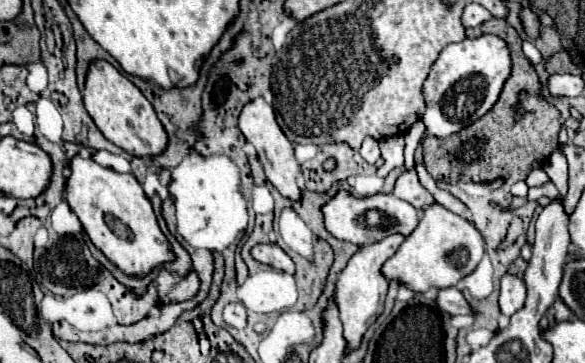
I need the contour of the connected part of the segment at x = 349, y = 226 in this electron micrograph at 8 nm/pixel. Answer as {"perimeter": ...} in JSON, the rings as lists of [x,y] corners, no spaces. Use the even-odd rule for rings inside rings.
{"perimeter":[[[343,188],[337,190],[321,206],[321,212],[323,212],[323,220],[325,220],[325,230],[329,234],[333,234],[339,240],[353,242],[357,246],[377,242],[377,240],[381,240],[381,238],[385,238],[389,234],[395,234],[395,232],[407,236],[417,226],[419,214],[421,214],[409,202],[403,202],[403,200],[395,198],[393,194],[375,194],[375,196],[359,198],[359,196],[351,194],[349,190],[343,190]]]}

